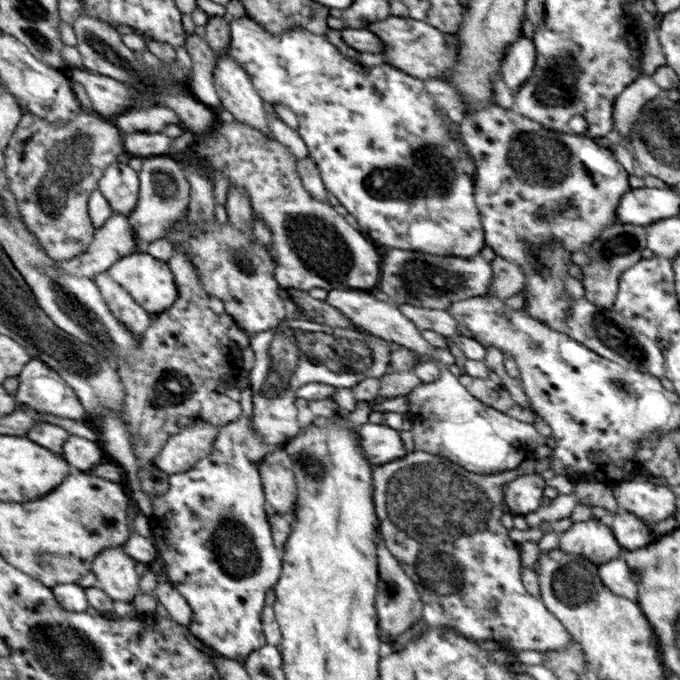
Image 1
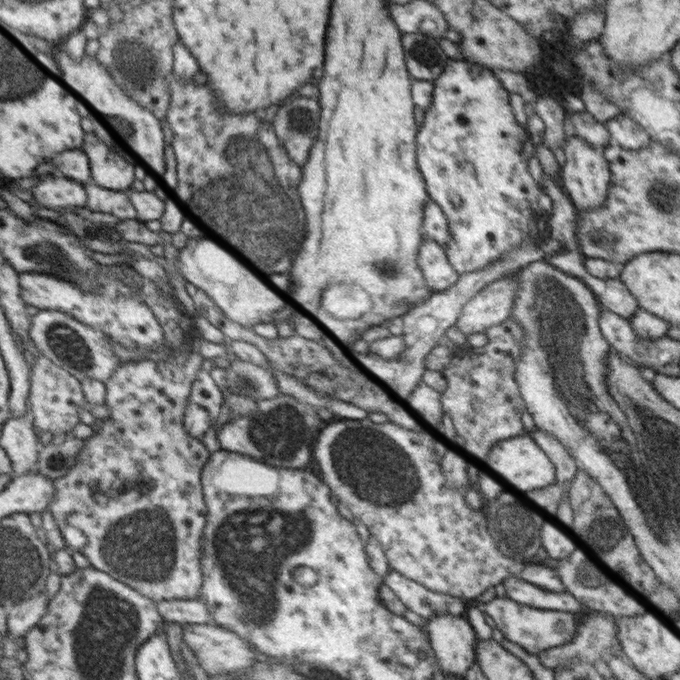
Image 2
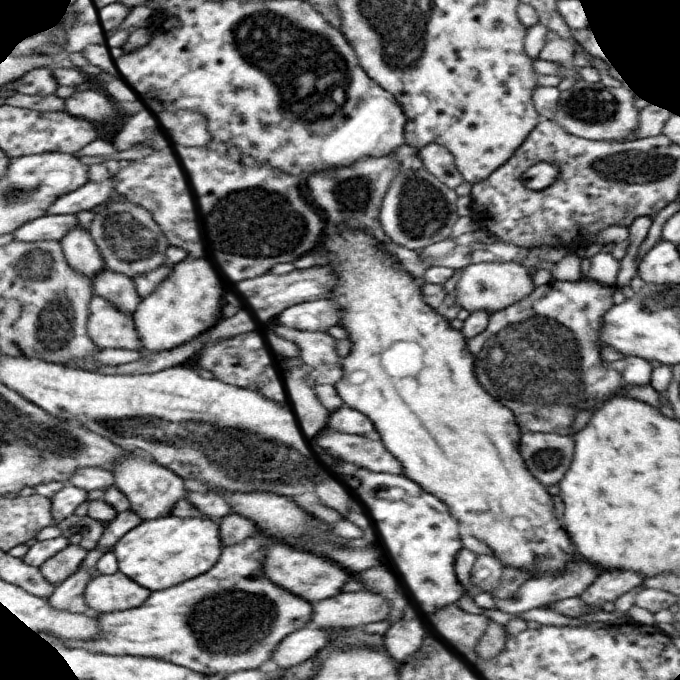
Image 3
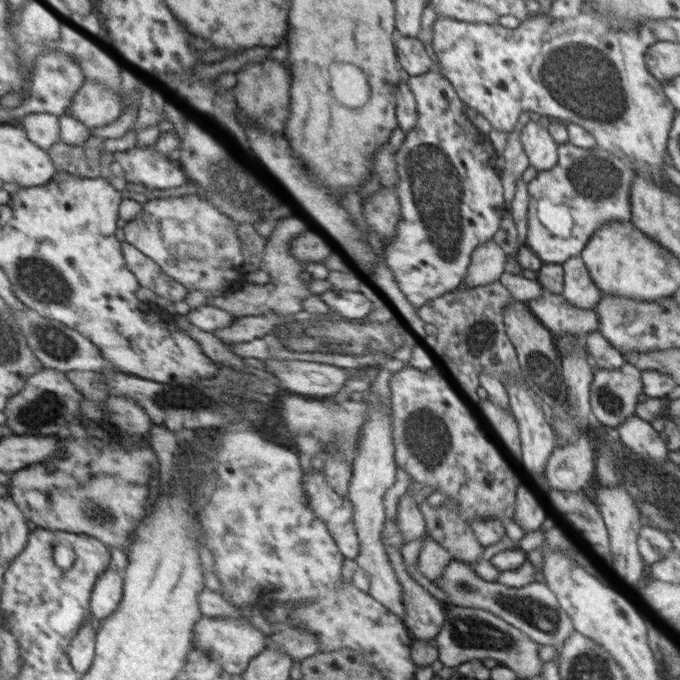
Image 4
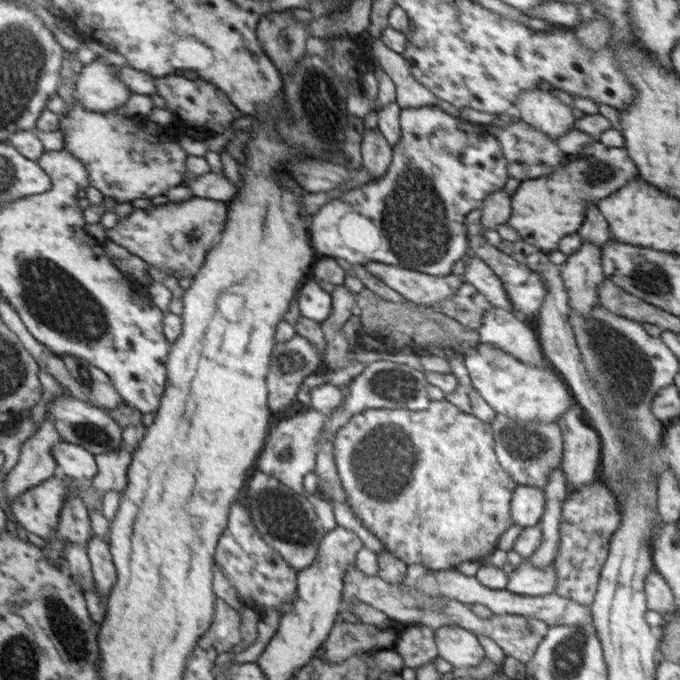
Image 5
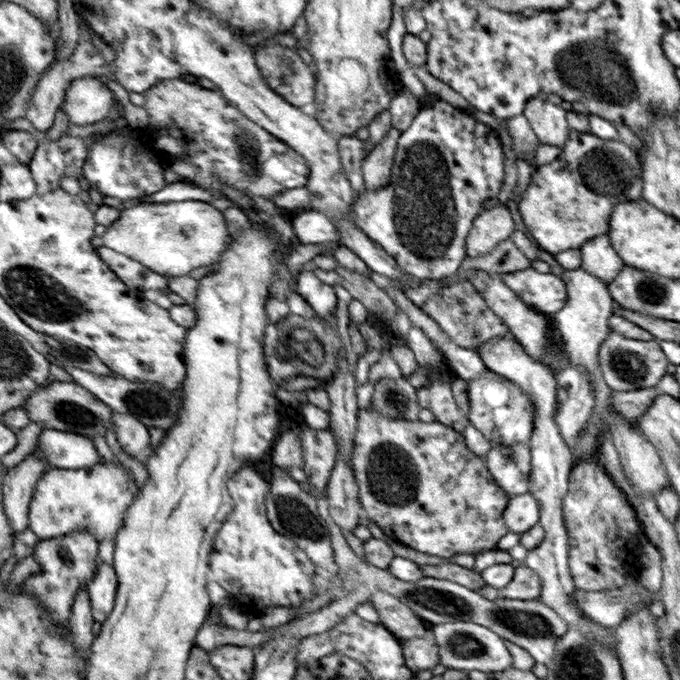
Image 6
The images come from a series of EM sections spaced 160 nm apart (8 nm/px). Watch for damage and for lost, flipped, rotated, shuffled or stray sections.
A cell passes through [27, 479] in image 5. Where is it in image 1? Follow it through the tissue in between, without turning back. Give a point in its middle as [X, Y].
[634, 96]

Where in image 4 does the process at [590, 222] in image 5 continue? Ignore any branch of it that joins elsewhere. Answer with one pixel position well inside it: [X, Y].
[578, 285]

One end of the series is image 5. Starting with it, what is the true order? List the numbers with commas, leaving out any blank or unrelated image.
5, 6, 4, 1, 2, 3

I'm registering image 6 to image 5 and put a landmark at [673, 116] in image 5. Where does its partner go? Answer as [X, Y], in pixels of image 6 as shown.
[660, 104]

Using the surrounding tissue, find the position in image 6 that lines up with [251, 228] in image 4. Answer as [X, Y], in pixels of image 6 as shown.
[240, 221]

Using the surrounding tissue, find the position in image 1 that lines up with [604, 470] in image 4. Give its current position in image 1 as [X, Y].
[10, 281]

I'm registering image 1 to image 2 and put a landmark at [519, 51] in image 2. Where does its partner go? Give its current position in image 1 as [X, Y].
[174, 672]

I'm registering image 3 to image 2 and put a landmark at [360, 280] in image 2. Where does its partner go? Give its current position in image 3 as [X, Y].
[410, 380]

